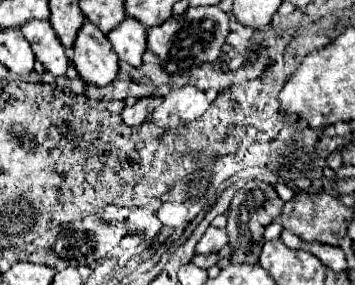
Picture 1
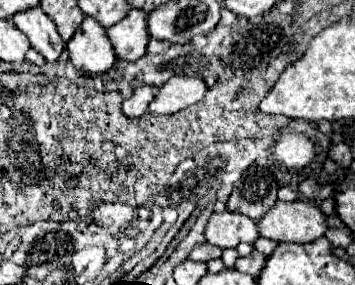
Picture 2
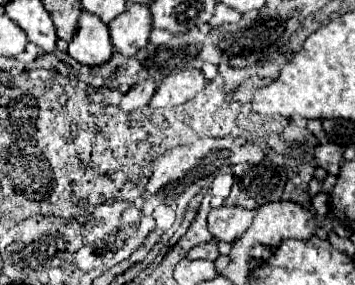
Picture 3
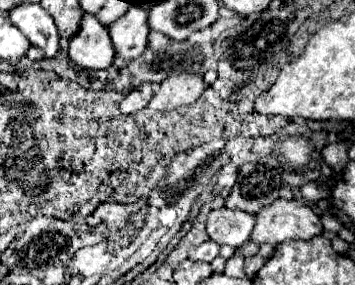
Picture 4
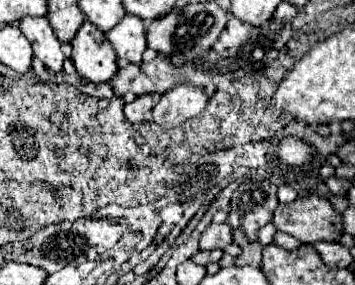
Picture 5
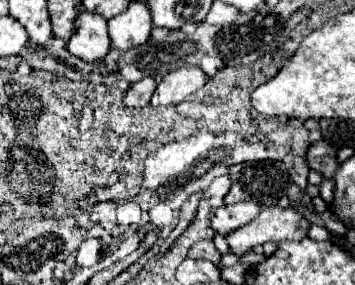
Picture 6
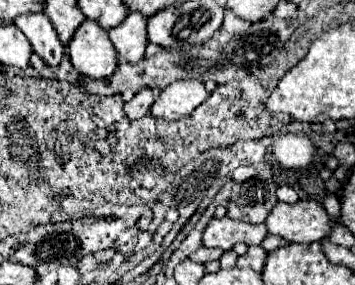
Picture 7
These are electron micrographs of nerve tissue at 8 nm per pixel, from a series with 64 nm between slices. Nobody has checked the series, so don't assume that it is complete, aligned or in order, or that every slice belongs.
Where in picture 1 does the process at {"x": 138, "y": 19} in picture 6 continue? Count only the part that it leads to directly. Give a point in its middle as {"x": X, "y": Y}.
{"x": 129, "y": 41}

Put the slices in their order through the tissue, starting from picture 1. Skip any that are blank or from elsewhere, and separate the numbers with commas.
1, 5, 7, 2, 4, 3, 6

